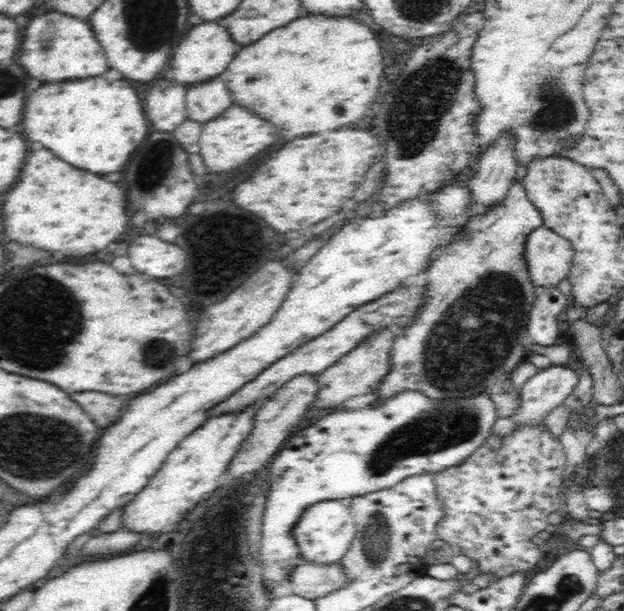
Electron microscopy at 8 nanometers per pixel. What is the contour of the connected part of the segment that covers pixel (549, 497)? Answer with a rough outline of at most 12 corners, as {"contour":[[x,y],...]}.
{"contour":[[540,422],[434,476],[436,536],[497,578],[564,510],[566,457]]}

